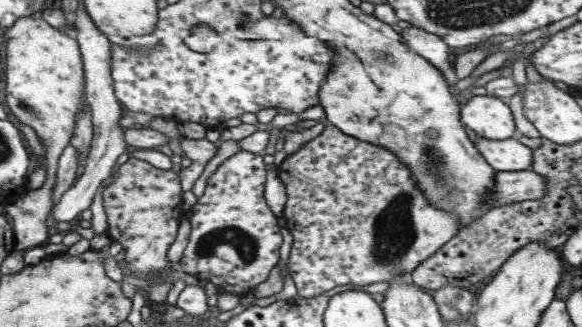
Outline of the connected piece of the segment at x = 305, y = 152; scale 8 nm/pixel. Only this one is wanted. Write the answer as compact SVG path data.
M327 123L326 127L321 131L319 136L311 138L304 148L293 155L285 158L281 164L276 166L279 179L285 184L285 193L288 193L288 202L285 202L284 211L281 215L285 219L289 232L293 235L293 244L289 255L288 274L293 279L295 287L297 287L298 297L315 298L322 296L324 292L329 292L337 286L345 286L345 284L353 284L353 286L369 286L369 284L377 284L377 282L389 282L393 280L393 274L401 274L401 272L412 273L423 260L431 258L435 252L447 244L459 228L459 220L457 214L453 212L445 212L445 210L437 210L435 206L429 204L427 196L417 188L415 180L411 178L411 170L401 164L393 153L384 150L382 147L362 142L359 138L349 136L341 132L339 128L331 123Z

